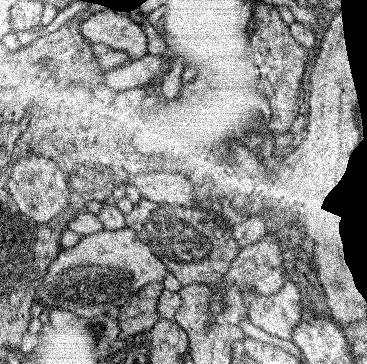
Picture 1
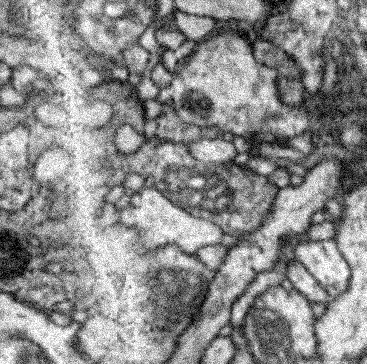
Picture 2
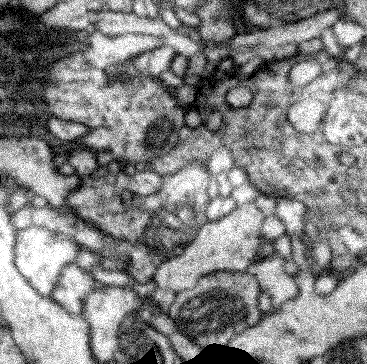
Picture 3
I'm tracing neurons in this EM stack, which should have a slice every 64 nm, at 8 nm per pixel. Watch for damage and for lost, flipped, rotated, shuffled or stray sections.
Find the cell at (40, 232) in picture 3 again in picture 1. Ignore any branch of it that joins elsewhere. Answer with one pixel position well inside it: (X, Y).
(324, 345)

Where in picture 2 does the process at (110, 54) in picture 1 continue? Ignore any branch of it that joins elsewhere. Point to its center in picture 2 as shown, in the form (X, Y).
(136, 59)

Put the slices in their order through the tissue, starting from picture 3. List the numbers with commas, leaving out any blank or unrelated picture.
3, 2, 1

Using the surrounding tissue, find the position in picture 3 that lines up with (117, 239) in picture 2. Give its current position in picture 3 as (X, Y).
(240, 219)

